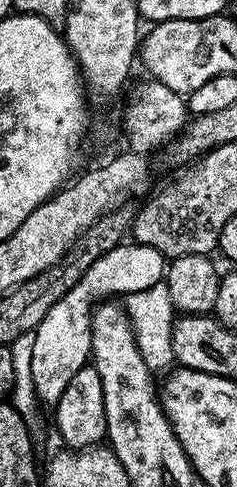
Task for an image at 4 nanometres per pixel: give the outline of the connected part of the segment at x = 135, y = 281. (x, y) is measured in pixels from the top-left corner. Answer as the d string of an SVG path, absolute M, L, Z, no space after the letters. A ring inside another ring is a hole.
M124 243L113 251L101 255L81 275L81 279L53 307L49 315L33 330L33 381L44 406L53 407L61 399L69 379L89 363L91 355L91 310L104 299L114 298L114 293L128 295L162 282L165 277L165 258L161 251L148 245Z

